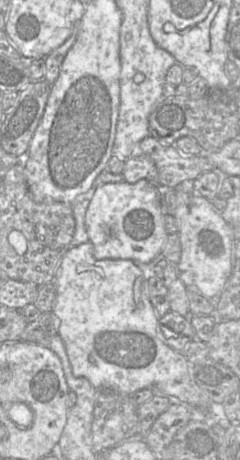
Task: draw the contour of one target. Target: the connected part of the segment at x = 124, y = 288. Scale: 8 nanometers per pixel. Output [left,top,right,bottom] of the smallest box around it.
[52,241,212,411]

